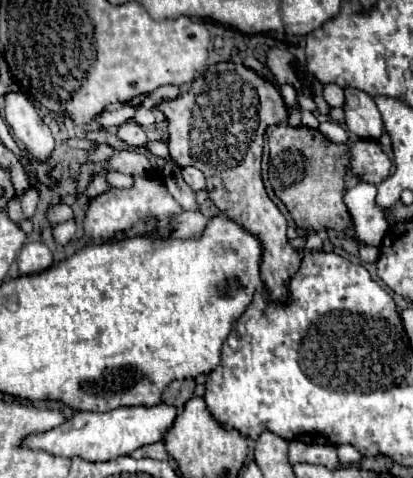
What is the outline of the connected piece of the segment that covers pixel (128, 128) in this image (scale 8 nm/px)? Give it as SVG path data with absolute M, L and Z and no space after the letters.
M129 120L129 122L125 122L123 126L119 126L119 132L117 132L117 136L123 140L123 142L127 142L129 146L147 146L147 134L145 134L145 128L143 126L139 126L137 122L133 122L133 120Z

